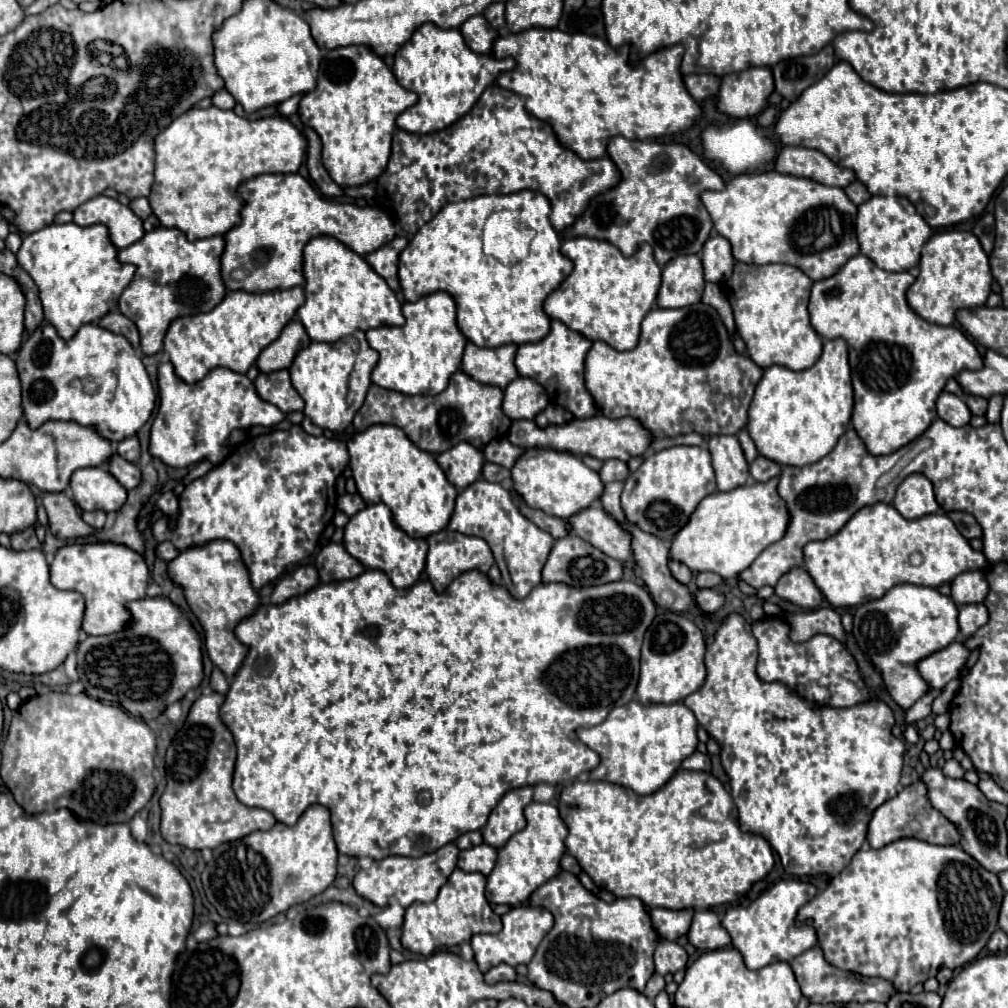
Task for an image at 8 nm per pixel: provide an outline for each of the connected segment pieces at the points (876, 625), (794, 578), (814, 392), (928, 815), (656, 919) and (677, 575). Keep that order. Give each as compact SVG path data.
M896 585L884 597L860 605L854 613L854 639L880 667L890 697L908 709L916 699L926 695L926 681L918 681L916 663L926 655L944 649L958 637L958 607L938 589L920 585Z
M794 567L778 579L776 595L802 609L816 609L822 603L822 593L802 567Z
M844 339L824 341L820 359L798 373L784 373L784 367L764 369L748 407L746 429L762 457L790 467L804 467L828 455L836 441L850 429L852 383L848 347Z
M916 781L908 787L904 787L896 797L882 803L874 811L872 821L868 825L868 843L872 849L880 849L880 847L884 847L892 841L898 841L902 837L922 839L922 841L928 841L934 845L958 845L958 841L960 841L960 835L958 835L958 829L954 827L954 823L950 823L928 801L928 789L922 781Z
M662 907L650 909L652 927L662 939L668 939L668 941L676 941L678 937L688 933L692 915L694 915L692 909L682 909L682 911L672 911L672 909L662 909Z
M670 561L668 567L670 567L674 579L680 581L682 585L686 585L686 583L692 579L692 571L690 571L686 565L682 565L682 563L678 563L678 561Z

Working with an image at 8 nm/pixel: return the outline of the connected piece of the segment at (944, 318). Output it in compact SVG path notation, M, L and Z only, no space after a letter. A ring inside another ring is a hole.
M951 229L936 232L926 241L920 263L918 277L908 287L908 305L926 321L938 325L952 325L956 311L962 307L980 307L990 295L992 273L988 265L988 255L984 253L980 241L972 233L960 233Z

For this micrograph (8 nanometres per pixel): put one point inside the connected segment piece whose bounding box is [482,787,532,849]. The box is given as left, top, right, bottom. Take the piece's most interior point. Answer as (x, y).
(507, 818)

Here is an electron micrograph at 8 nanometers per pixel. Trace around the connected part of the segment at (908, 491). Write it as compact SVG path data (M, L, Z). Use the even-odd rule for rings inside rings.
M912 473L898 485L892 505L906 519L918 519L940 511L940 505L934 495L934 485L922 473Z

